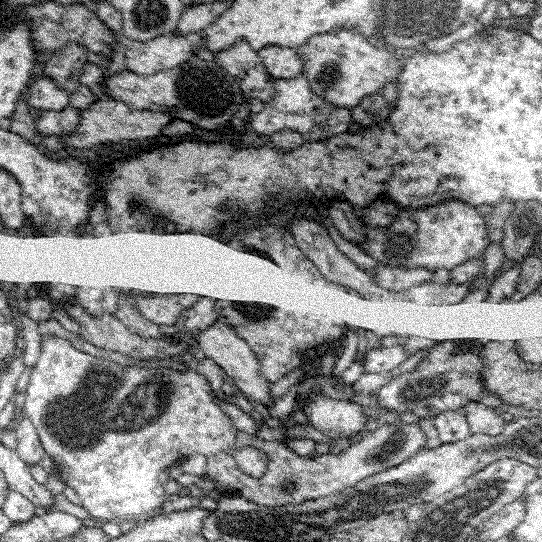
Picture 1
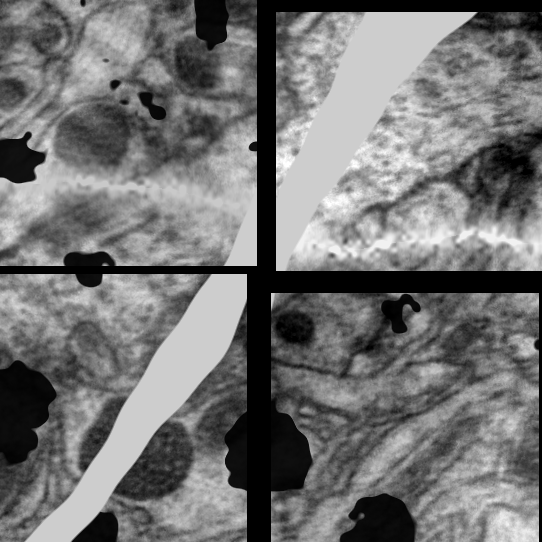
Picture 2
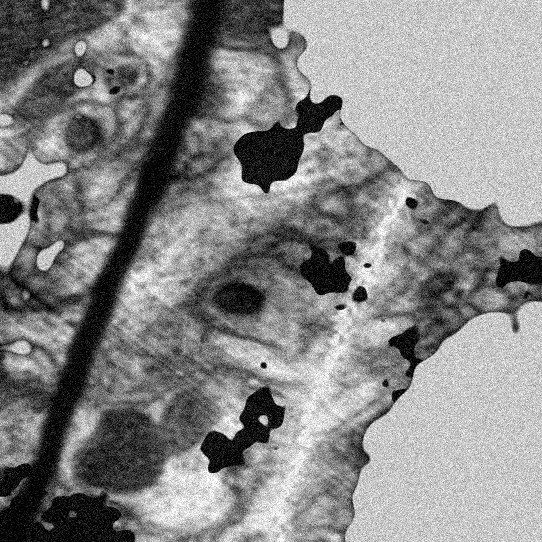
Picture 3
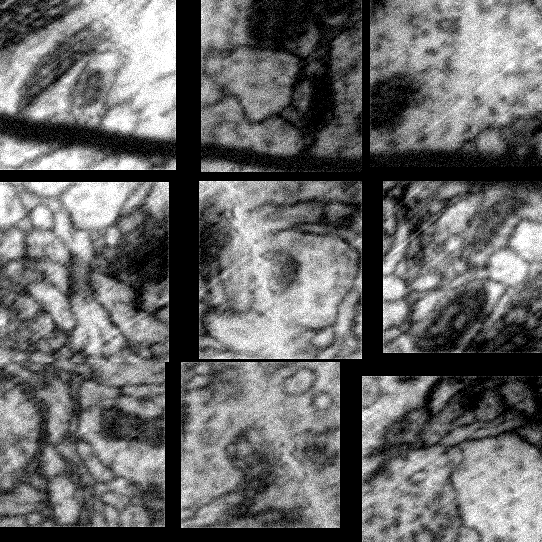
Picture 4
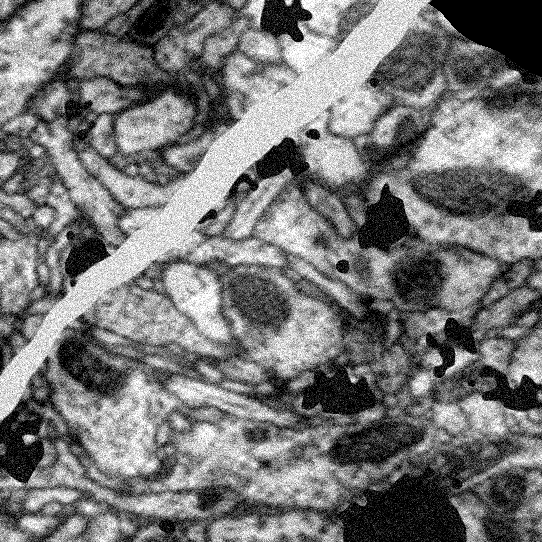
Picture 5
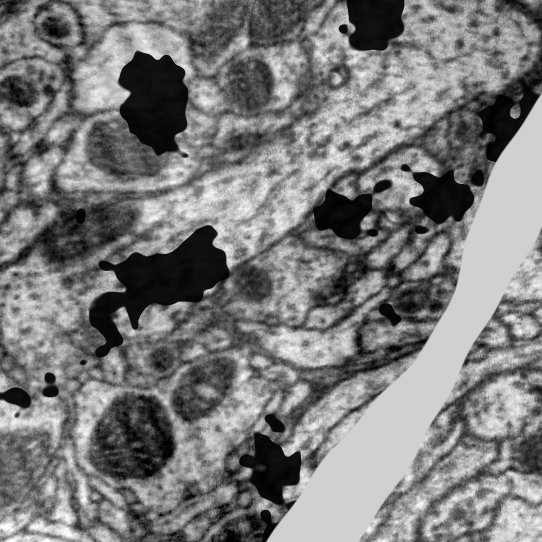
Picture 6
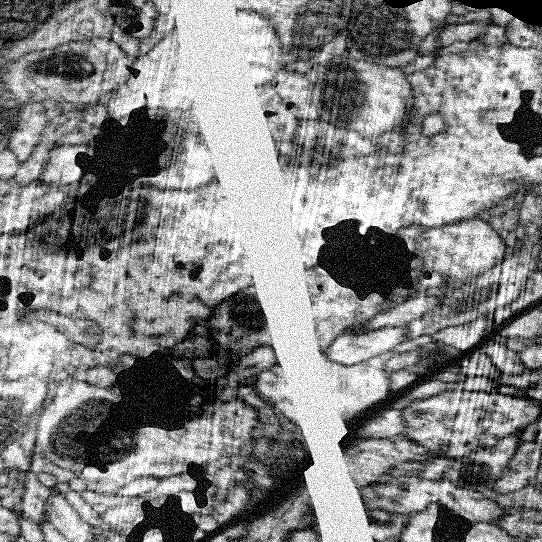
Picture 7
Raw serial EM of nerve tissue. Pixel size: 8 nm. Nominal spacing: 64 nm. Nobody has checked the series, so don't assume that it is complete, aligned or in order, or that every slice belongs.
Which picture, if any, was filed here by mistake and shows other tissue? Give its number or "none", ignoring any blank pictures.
none

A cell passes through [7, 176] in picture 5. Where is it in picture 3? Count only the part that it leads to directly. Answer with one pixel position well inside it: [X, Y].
[31, 366]

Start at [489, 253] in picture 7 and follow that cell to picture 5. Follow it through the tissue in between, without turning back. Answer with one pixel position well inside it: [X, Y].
[452, 278]

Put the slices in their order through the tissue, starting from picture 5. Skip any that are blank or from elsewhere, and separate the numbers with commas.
5, 4, 1, 3, 2, 6, 7

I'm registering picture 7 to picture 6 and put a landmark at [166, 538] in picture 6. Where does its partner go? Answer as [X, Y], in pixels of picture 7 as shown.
[103, 532]

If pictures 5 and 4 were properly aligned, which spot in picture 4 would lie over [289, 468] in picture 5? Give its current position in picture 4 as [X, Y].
[366, 421]

